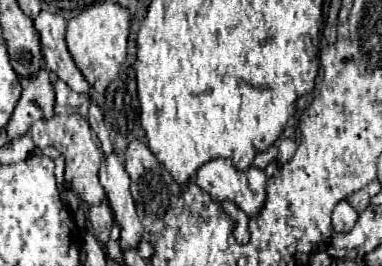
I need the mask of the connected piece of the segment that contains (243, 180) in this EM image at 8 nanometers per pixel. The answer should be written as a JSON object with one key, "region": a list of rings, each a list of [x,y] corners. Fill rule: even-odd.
{"region":[[[212,159],[206,165],[202,165],[196,173],[196,185],[202,191],[206,191],[216,203],[232,201],[248,217],[256,217],[262,211],[262,207],[266,203],[266,181],[268,181],[268,177],[264,175],[262,169],[250,167],[248,171],[238,171],[238,169],[234,169],[232,161],[228,161],[228,159]]]}

